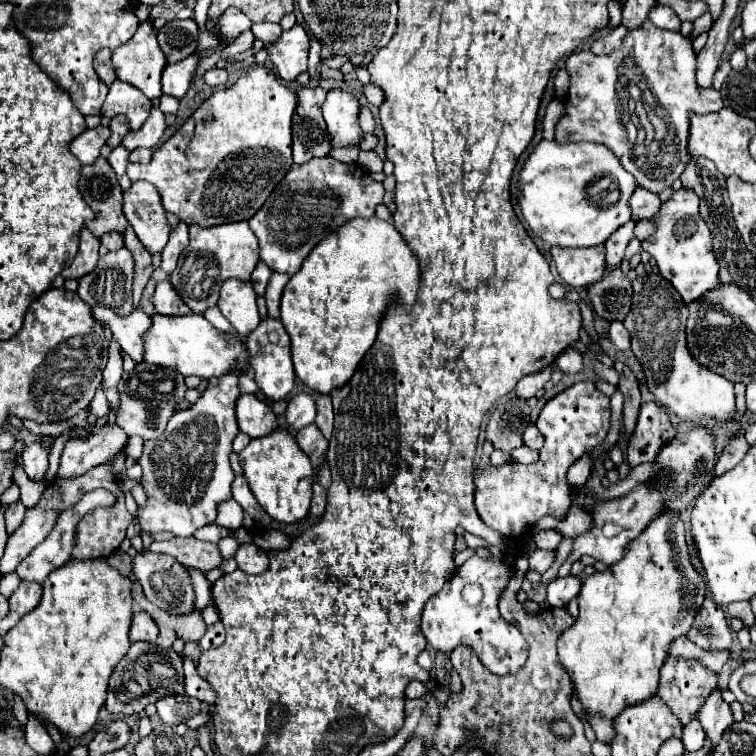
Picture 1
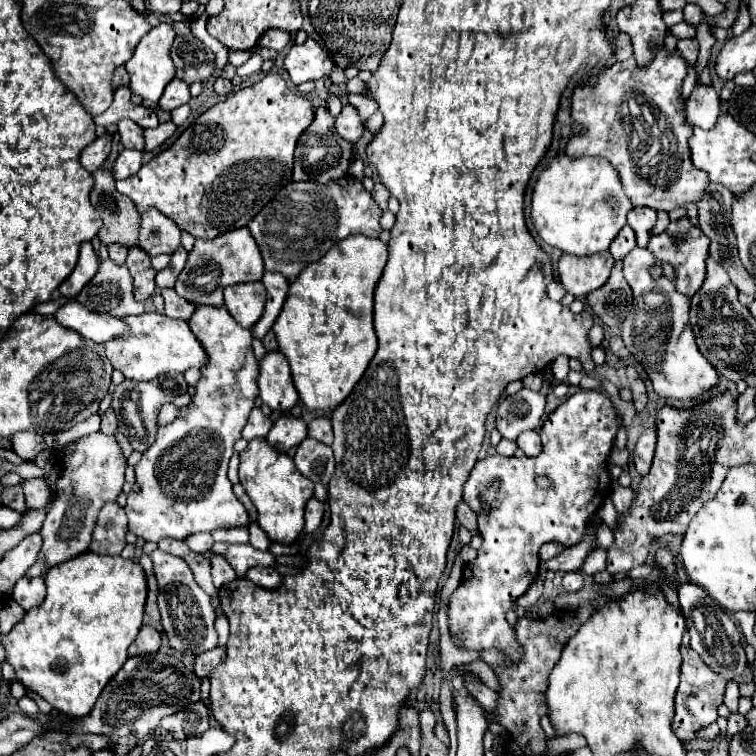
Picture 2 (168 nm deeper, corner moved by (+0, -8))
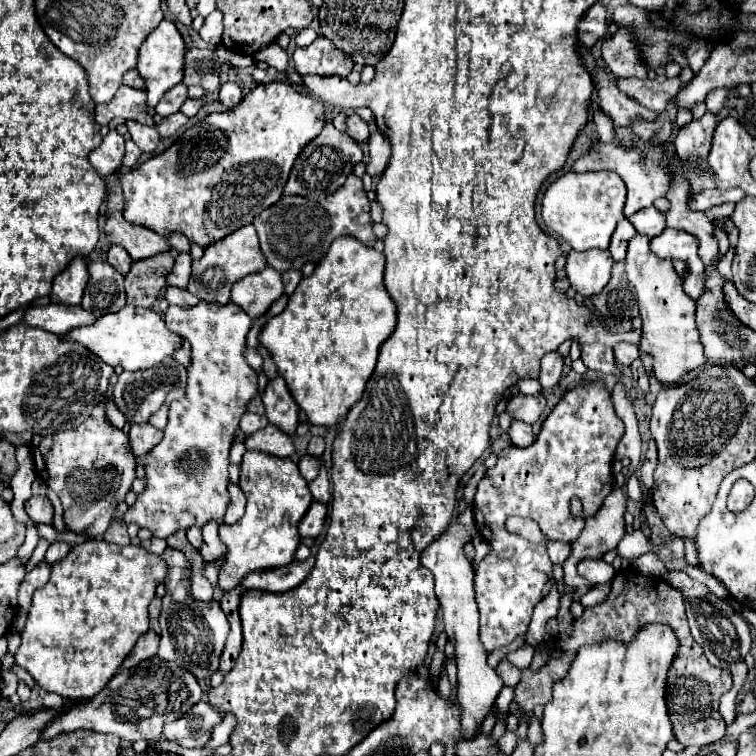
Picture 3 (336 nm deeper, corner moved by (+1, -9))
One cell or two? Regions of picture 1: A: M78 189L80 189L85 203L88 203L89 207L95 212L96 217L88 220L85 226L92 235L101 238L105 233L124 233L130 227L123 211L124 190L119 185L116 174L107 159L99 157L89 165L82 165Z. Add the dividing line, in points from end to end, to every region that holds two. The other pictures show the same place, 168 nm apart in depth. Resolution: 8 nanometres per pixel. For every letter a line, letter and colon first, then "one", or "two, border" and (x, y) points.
A: one

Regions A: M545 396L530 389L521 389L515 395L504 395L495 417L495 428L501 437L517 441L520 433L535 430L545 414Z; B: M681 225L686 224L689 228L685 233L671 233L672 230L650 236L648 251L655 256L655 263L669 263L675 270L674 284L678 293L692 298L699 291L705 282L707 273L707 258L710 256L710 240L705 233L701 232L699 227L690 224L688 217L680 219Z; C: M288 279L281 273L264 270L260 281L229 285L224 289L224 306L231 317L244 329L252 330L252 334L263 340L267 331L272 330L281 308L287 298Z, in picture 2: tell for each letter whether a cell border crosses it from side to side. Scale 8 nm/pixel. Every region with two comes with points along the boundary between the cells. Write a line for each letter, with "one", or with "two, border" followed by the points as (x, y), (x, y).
A: one
B: one
C: two, border (260, 281), (265, 292), (265, 302), (262, 314), (252, 329)

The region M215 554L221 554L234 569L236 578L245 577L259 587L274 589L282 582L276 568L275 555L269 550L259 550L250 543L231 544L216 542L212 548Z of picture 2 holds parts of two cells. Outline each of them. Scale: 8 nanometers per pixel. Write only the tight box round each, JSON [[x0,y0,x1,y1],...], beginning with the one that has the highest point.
[[212,542,276,578],[245,566,282,589]]

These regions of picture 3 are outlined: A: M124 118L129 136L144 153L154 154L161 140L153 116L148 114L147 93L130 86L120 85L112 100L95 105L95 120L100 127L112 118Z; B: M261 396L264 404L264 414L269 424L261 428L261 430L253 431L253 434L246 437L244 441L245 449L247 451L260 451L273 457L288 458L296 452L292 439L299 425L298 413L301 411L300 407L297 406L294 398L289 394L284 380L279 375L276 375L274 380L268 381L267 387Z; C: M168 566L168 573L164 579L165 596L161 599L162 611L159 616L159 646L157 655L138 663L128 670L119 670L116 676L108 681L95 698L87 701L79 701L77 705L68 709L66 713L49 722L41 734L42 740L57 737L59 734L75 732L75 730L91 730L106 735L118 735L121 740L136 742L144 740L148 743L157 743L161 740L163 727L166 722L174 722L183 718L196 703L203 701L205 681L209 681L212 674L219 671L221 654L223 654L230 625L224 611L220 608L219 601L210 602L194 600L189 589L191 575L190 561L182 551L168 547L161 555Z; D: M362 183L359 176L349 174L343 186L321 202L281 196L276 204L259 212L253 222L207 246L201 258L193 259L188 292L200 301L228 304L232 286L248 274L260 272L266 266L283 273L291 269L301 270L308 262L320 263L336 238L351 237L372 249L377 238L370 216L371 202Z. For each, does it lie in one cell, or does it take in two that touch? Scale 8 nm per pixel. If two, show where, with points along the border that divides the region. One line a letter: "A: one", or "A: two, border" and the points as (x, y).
A: two, border (125, 121), (131, 119), (147, 125), (155, 125)
B: two, border (269, 424), (276, 425), (282, 431), (292, 436)
C: two, border (156, 655), (164, 660), (174, 661), (187, 669), (202, 684)
D: two, border (251, 222), (256, 232), (259, 248), (267, 265)

